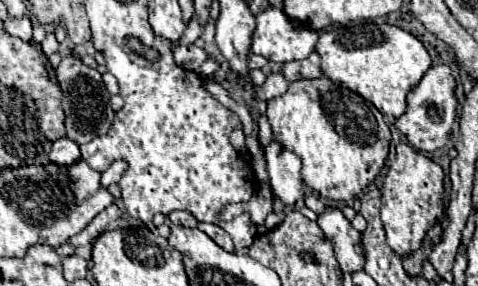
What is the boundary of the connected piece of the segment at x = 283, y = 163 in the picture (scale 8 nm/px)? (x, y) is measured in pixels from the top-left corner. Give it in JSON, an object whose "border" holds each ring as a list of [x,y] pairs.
{"border":[[[270,142],[266,146],[266,170],[274,196],[286,206],[294,206],[296,200],[302,198],[300,158],[276,142]]]}

